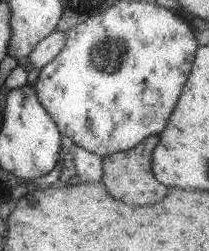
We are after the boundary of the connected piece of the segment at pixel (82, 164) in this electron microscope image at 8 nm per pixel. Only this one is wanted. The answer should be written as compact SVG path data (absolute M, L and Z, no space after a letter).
M66 137L61 138L61 150L64 153L70 153L73 159L73 167L75 169L75 181L91 182L100 181L102 175L102 159L78 147Z

